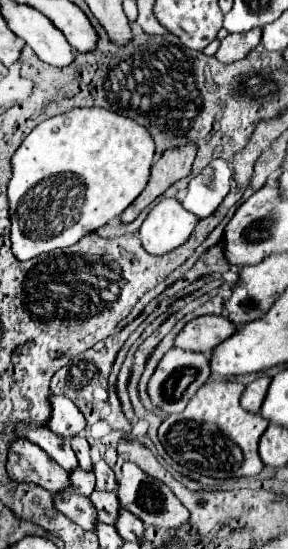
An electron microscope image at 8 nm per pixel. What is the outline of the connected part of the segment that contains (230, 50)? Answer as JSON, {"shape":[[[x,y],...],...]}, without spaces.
{"shape":[[[252,28],[244,34],[230,34],[222,40],[218,52],[216,52],[216,58],[220,62],[236,62],[238,58],[244,58],[254,46],[260,44],[260,28]]]}

